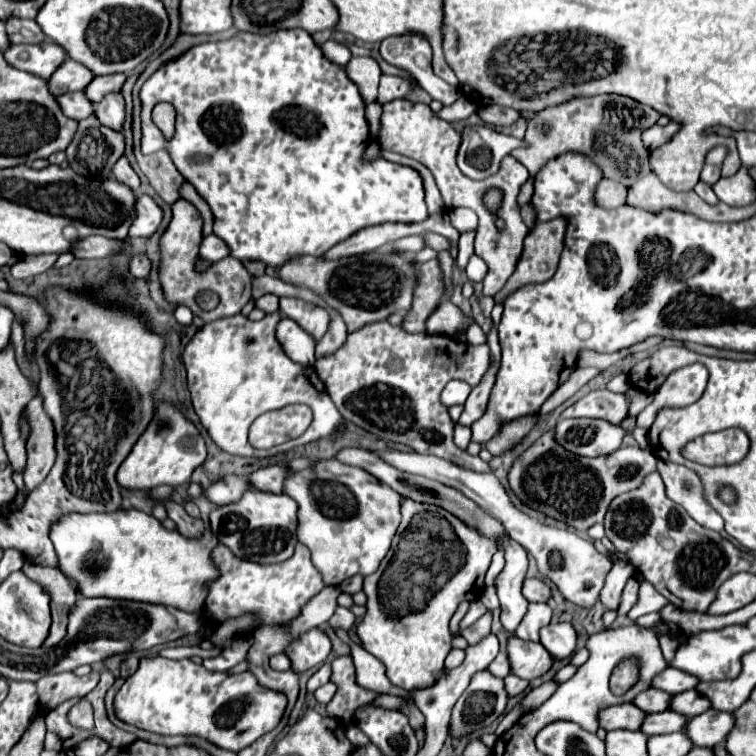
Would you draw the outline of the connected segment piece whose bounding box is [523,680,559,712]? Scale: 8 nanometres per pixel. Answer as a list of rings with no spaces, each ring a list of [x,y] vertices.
[[[549,680],[549,682],[533,688],[531,692],[527,692],[527,694],[523,696],[523,708],[525,708],[525,712],[539,708],[547,698],[551,698],[551,694],[553,694],[557,688],[559,688],[559,682],[557,682],[557,680]]]

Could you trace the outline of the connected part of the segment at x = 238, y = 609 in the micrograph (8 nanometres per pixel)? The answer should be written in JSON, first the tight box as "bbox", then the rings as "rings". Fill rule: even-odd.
{"bbox":[203,544,325,626],"rings":[[[221,544],[215,546],[215,550],[213,550],[211,556],[213,556],[215,566],[219,568],[221,576],[209,586],[209,596],[207,596],[205,606],[203,606],[203,608],[205,608],[203,614],[205,614],[207,622],[223,622],[223,620],[227,620],[227,618],[235,618],[235,616],[241,616],[241,614],[245,614],[245,612],[255,612],[255,614],[259,616],[261,626],[267,624],[269,618],[271,618],[271,622],[283,624],[283,622],[295,618],[295,616],[299,614],[301,606],[303,606],[309,598],[313,598],[317,592],[321,592],[321,590],[325,588],[319,570],[317,570],[317,568],[313,566],[313,562],[311,562],[309,548],[303,546],[303,544],[297,544],[293,558],[289,558],[289,560],[285,560],[285,562],[281,562],[281,564],[257,564],[257,562],[247,562],[247,560],[241,560],[241,558],[237,558],[235,554],[231,554],[231,550],[229,550],[227,546],[221,546]]]}

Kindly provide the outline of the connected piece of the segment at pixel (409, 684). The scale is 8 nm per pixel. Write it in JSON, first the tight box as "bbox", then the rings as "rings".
{"bbox":[357,498,497,690],"rings":[[[403,498],[401,514],[403,520],[399,524],[391,556],[381,562],[377,572],[365,578],[363,592],[367,594],[367,614],[357,626],[357,634],[361,638],[361,646],[385,664],[391,684],[405,690],[417,690],[429,688],[441,678],[445,670],[443,662],[453,640],[449,620],[459,602],[463,602],[471,590],[477,588],[479,594],[483,588],[483,578],[491,564],[491,556],[497,552],[497,542],[493,542],[493,538],[485,538],[471,526],[465,526],[465,522],[461,522],[455,514],[441,510],[439,506],[429,506],[427,502]]]}

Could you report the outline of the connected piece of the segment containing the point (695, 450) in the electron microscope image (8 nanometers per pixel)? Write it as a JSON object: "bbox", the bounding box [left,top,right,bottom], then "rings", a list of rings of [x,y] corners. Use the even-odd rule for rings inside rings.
{"bbox":[681,428,749,466],"rings":[[[729,428],[723,432],[703,434],[701,438],[689,442],[681,452],[685,458],[693,462],[719,466],[739,462],[741,458],[745,458],[747,450],[749,450],[749,436],[739,428]]]}

